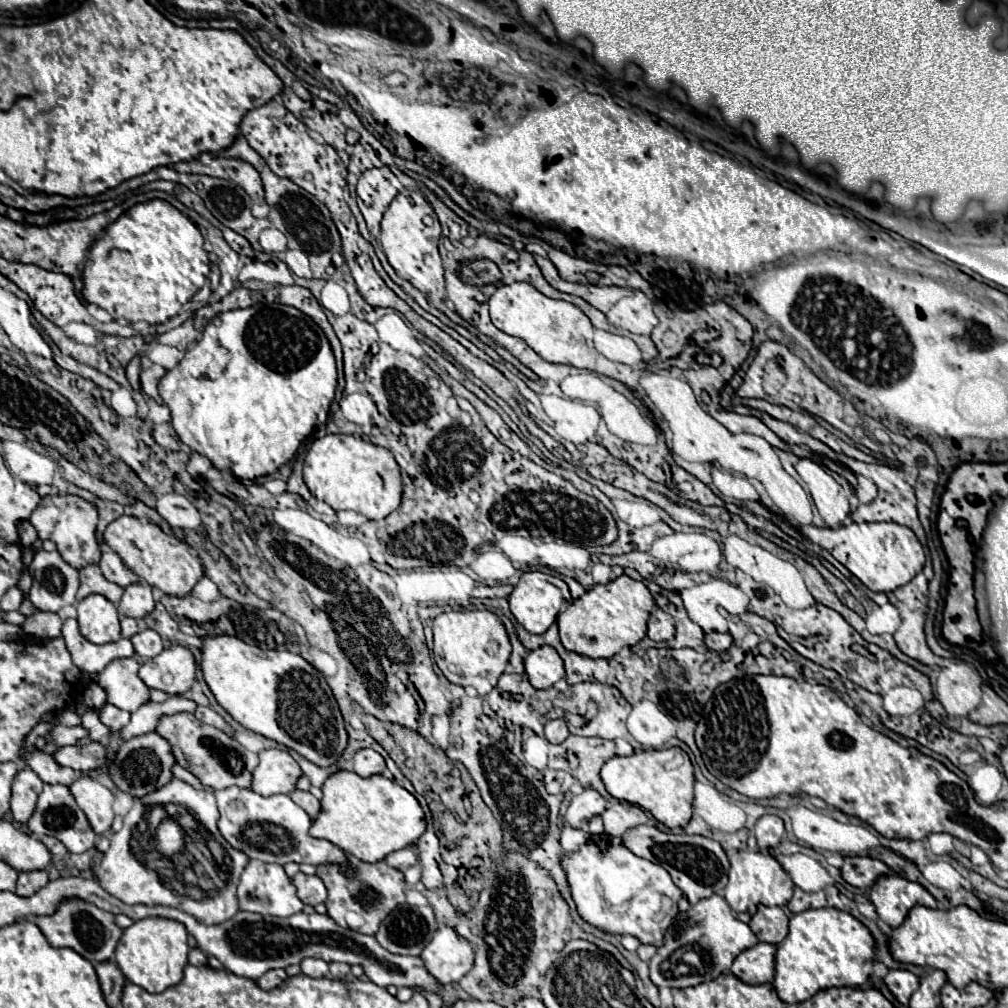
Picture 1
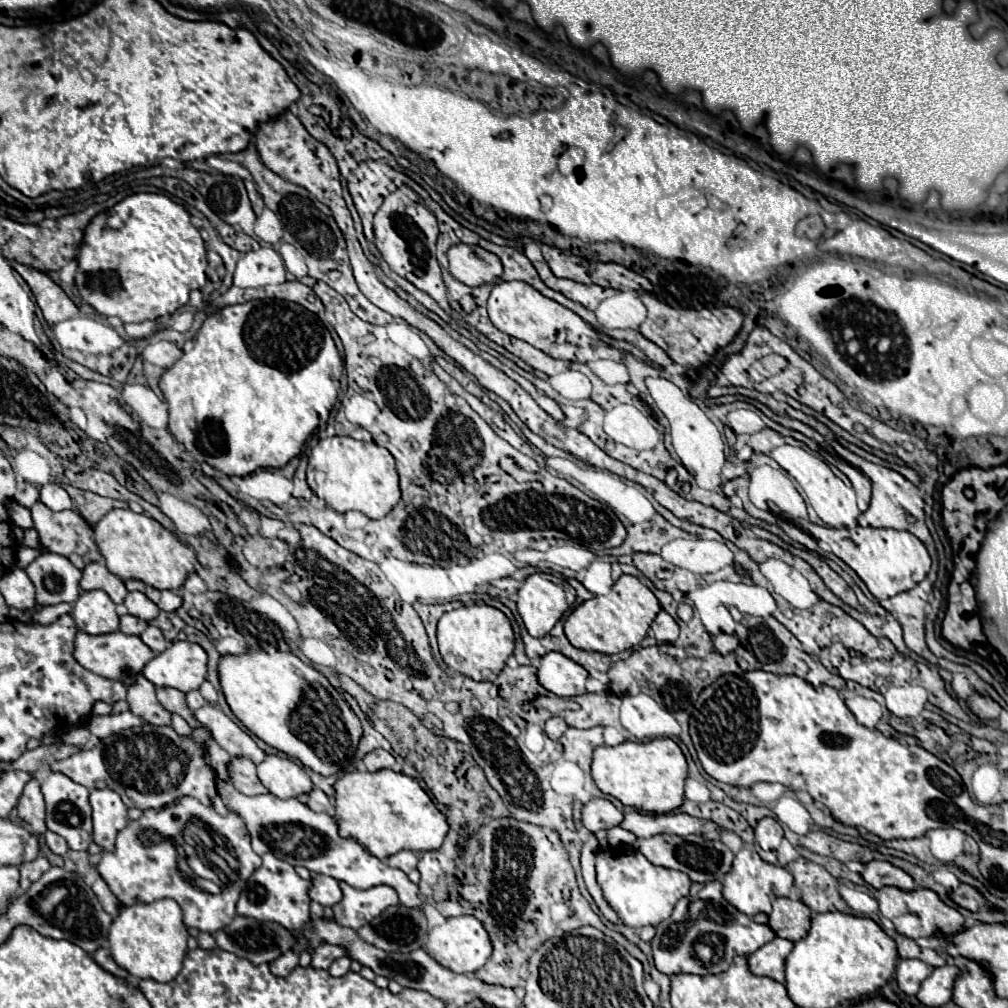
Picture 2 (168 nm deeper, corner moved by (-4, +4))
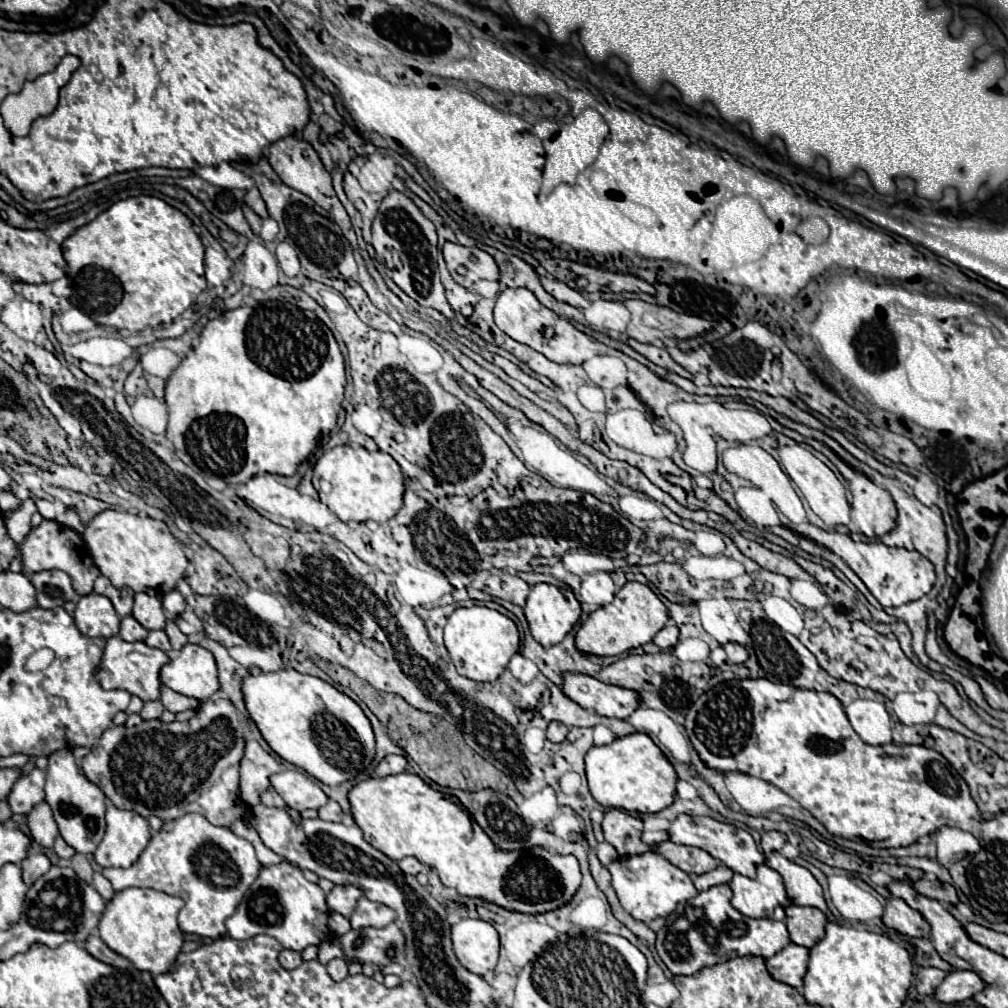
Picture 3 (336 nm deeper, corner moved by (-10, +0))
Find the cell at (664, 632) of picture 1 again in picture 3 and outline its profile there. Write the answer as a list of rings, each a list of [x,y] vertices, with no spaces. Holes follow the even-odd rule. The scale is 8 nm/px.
[[[667,624],[663,630],[659,630],[653,638],[653,642],[659,646],[659,648],[673,648],[679,640],[679,628],[675,624]]]

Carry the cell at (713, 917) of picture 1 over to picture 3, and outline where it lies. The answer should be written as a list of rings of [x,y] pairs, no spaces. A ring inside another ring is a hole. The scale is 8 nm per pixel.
[[[719,884],[719,886],[711,886],[705,892],[699,892],[695,898],[683,902],[677,906],[677,910],[673,914],[667,916],[665,926],[657,932],[657,954],[659,958],[665,962],[665,966],[677,976],[677,974],[695,974],[701,968],[709,968],[721,962],[731,960],[733,956],[761,956],[761,958],[769,958],[771,954],[783,950],[791,940],[787,934],[787,928],[783,922],[777,920],[769,920],[769,918],[747,918],[741,912],[737,912],[731,906],[731,888],[729,884]]]

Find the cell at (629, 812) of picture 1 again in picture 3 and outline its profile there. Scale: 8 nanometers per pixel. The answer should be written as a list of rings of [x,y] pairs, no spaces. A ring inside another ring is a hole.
[[[681,814],[677,816],[669,830],[669,840],[671,842],[677,842],[677,844],[687,844],[687,846],[697,846],[697,848],[703,848],[707,850],[711,856],[719,858],[721,862],[725,862],[725,866],[729,866],[733,872],[739,872],[743,876],[749,876],[749,878],[755,878],[755,866],[757,864],[763,864],[765,858],[763,854],[757,850],[755,846],[755,840],[753,836],[743,830],[743,828],[737,828],[729,822],[719,822],[719,820],[713,820],[709,816],[689,816],[689,814]]]

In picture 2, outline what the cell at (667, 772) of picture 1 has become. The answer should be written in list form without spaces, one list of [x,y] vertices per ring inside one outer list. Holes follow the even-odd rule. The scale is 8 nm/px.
[[[657,738],[649,742],[623,742],[619,746],[599,746],[593,750],[591,776],[595,786],[617,798],[623,806],[667,814],[683,804],[683,786],[687,778],[687,762],[679,746],[671,738]]]

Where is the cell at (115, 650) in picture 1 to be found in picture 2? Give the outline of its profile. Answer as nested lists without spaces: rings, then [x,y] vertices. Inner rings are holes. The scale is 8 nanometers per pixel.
[[[85,632],[77,634],[75,640],[75,660],[87,668],[89,672],[109,678],[109,680],[117,680],[123,684],[133,684],[135,676],[141,674],[143,666],[155,656],[155,652],[143,644],[143,640],[139,636],[127,636],[123,632],[111,632],[111,634],[99,634],[99,636],[91,636]]]

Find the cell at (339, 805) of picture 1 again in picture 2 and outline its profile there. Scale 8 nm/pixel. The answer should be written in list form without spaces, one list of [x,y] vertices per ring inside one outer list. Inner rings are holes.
[[[393,770],[351,772],[335,782],[335,818],[343,838],[357,838],[373,856],[385,860],[399,850],[439,850],[449,832],[445,814],[411,776]]]

